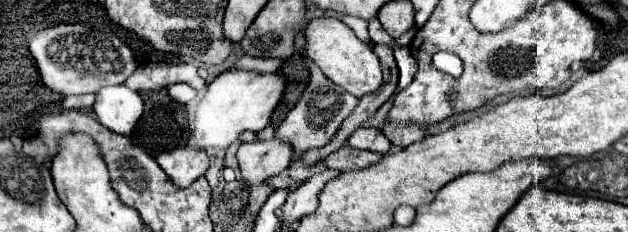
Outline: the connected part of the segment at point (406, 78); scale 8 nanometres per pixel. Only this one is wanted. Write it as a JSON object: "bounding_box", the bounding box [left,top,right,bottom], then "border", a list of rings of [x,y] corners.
{"bounding_box":[394,48,418,90],"border":[[[394,48],[394,58],[399,70],[398,89],[402,90],[410,85],[418,66],[416,66],[414,56],[410,56],[408,48]]]}

